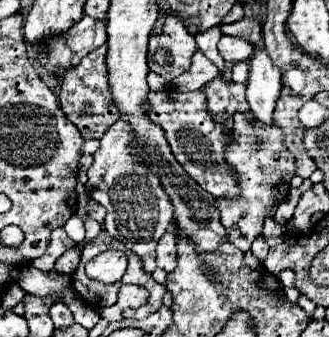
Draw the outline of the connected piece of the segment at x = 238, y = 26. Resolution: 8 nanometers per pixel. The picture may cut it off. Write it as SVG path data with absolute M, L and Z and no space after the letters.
M242 18L232 24L222 24L222 30L226 36L238 36L238 38L244 38L252 44L256 44L262 36L262 26L254 18Z

